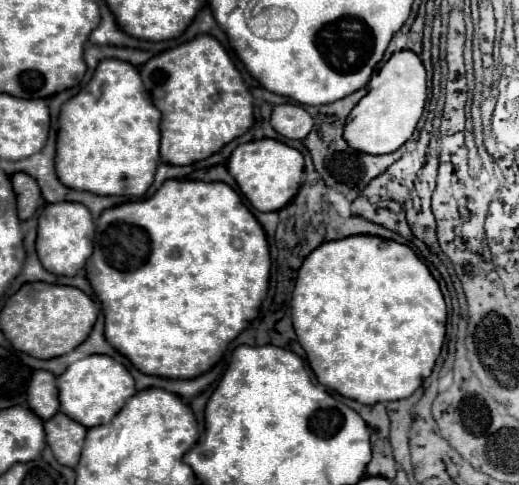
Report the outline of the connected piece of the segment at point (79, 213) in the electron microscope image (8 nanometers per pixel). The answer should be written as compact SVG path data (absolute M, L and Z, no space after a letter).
M59 202L49 204L39 216L39 230L37 230L36 251L43 268L57 276L75 276L83 270L87 258L93 252L93 238L95 238L95 224L89 210L77 202Z

